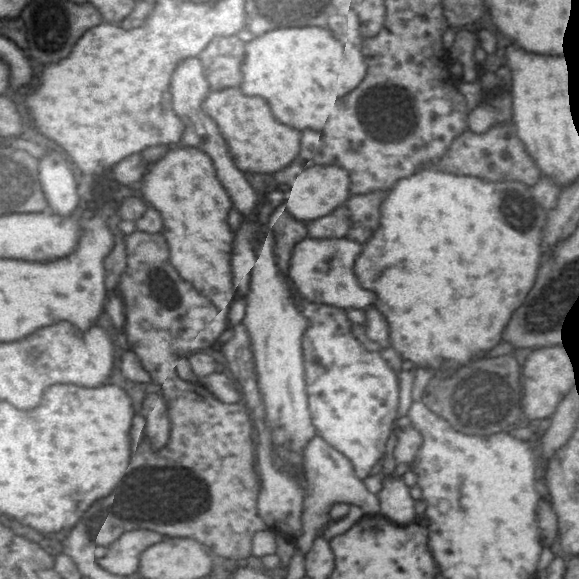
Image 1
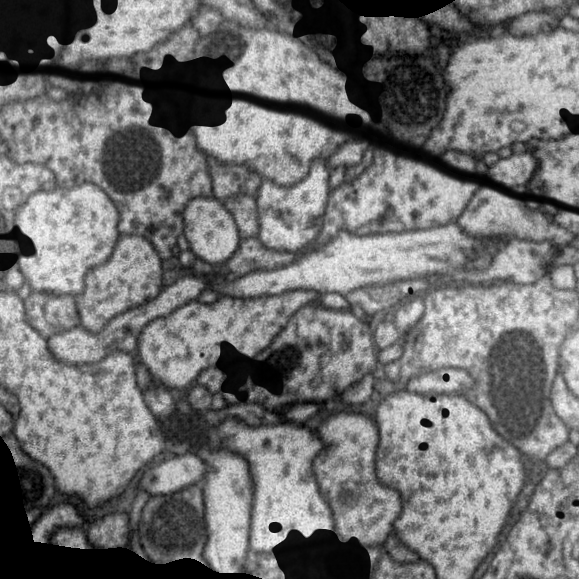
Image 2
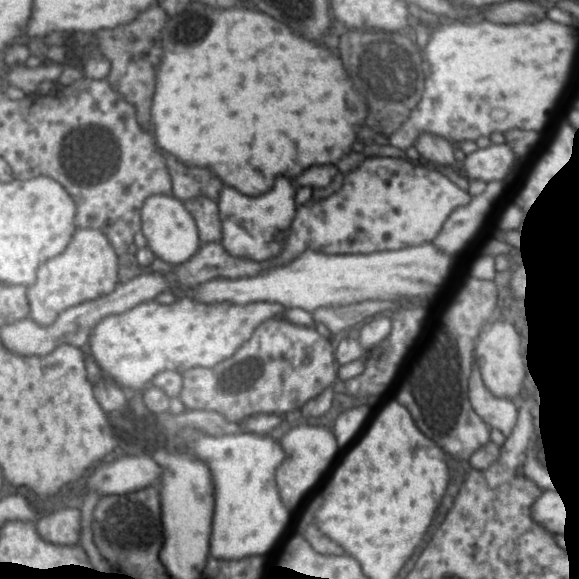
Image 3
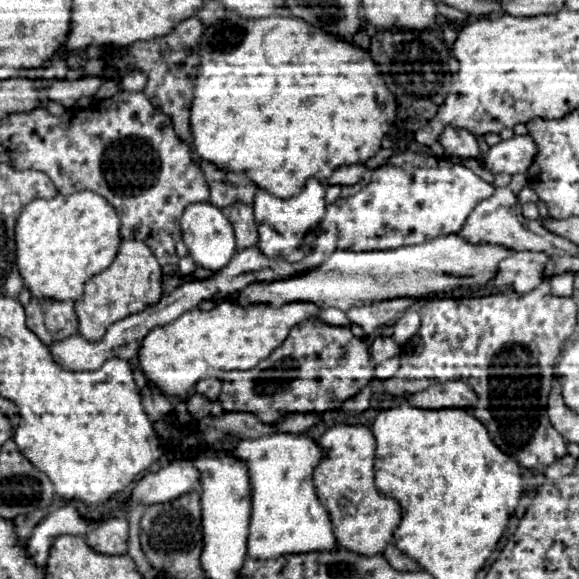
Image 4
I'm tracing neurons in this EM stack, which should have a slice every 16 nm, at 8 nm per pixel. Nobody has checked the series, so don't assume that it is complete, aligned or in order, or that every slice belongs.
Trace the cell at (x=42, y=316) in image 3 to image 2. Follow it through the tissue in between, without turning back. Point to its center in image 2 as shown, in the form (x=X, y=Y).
(x=132, y=277)

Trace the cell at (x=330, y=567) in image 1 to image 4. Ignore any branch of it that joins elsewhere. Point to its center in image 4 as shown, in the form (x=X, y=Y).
(x=575, y=229)

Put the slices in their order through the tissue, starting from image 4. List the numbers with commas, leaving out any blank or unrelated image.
4, 3, 2, 1

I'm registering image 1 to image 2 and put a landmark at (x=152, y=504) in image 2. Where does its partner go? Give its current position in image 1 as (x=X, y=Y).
(x=29, y=161)

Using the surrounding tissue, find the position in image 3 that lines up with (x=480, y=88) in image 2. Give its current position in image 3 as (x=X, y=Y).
(x=459, y=71)

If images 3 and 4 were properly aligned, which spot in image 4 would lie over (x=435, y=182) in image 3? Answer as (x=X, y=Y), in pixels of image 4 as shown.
(x=459, y=175)

